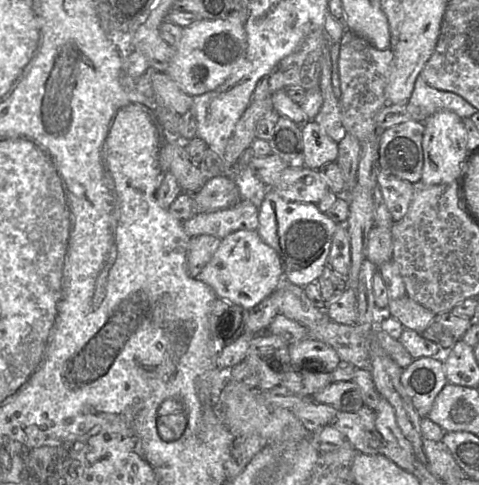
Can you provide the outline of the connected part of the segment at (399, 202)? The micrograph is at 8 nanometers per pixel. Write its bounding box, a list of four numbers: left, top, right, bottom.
[376,168,415,222]

